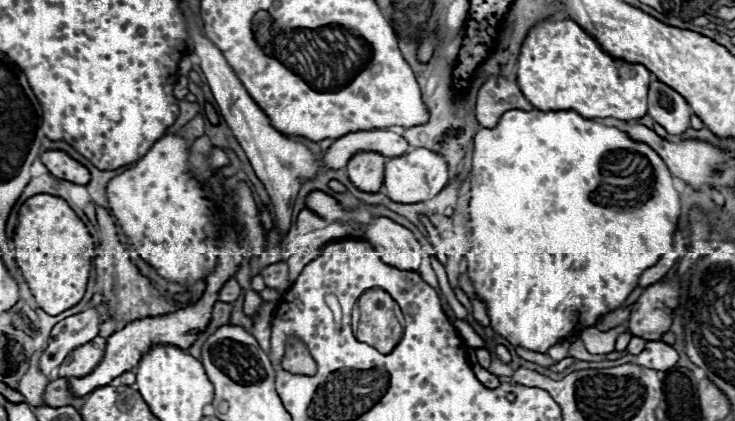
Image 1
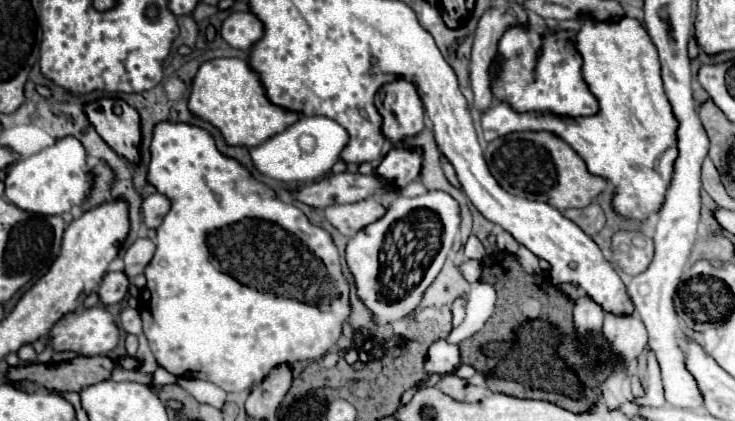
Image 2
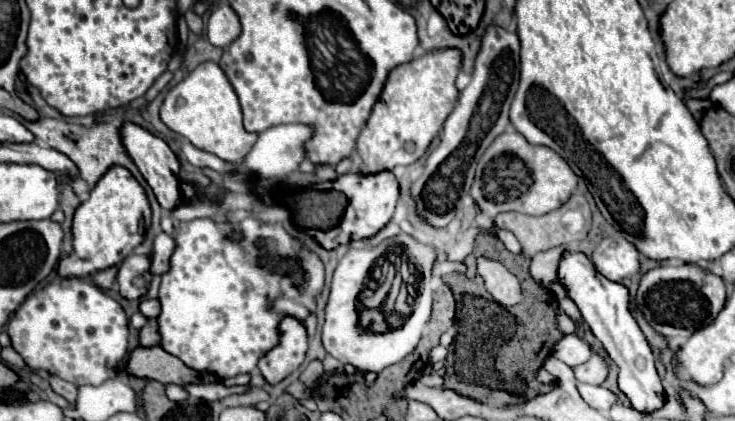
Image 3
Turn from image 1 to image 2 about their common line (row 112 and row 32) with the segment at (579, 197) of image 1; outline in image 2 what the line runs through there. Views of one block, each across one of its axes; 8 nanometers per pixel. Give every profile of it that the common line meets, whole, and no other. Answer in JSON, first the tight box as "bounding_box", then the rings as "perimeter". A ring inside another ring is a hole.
{"bounding_box":[490,24,598,118],"perimeter":[[[548,24],[510,26],[498,42],[498,56],[490,68],[494,100],[506,102],[516,112],[550,112],[570,118],[598,114],[598,100],[582,78],[582,56],[574,44],[576,30]]]}

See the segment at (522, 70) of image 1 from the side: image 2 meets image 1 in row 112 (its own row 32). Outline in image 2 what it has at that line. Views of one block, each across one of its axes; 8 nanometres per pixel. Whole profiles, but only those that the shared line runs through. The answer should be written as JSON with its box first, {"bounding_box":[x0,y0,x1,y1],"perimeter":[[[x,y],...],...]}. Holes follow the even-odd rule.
{"bounding_box":[480,16,676,222],"perimeter":[[[628,16],[620,24],[582,20],[576,42],[576,50],[584,60],[584,80],[598,98],[600,112],[586,118],[562,118],[554,114],[518,114],[508,104],[494,104],[480,116],[482,136],[492,142],[508,132],[548,130],[564,138],[582,156],[588,172],[604,176],[616,186],[614,210],[622,218],[644,222],[652,212],[660,210],[676,160],[676,118],[662,88],[656,46],[642,24]]]}

